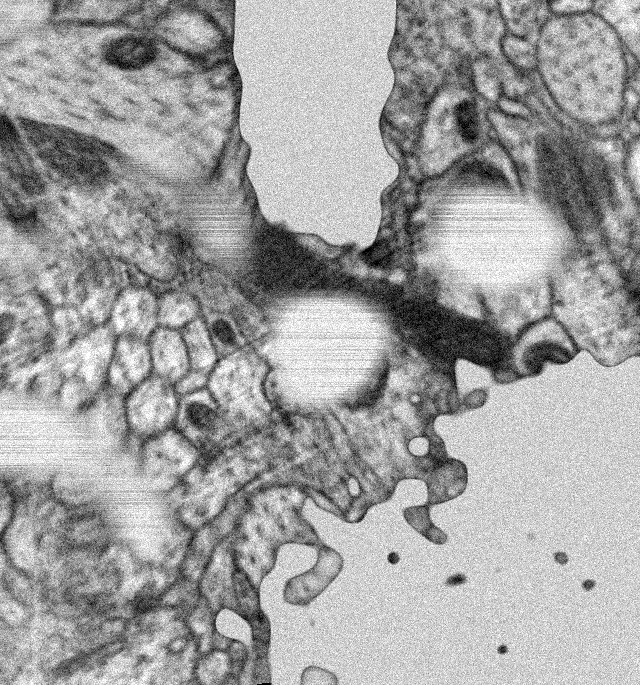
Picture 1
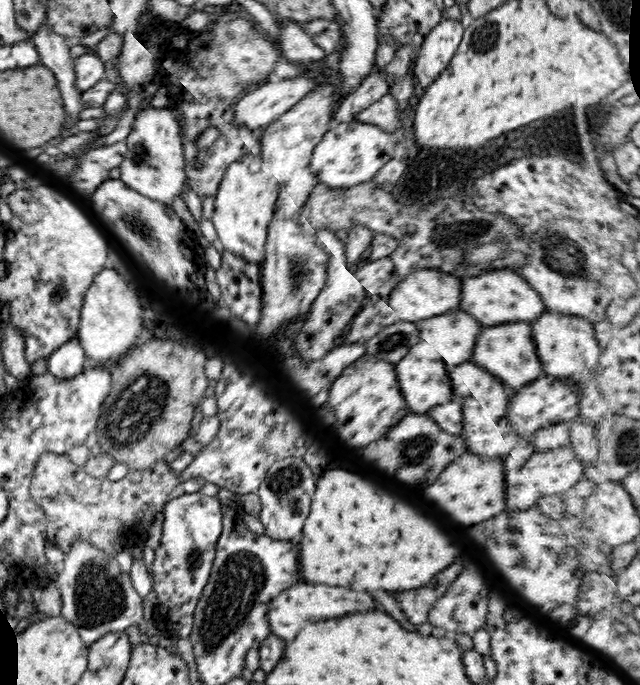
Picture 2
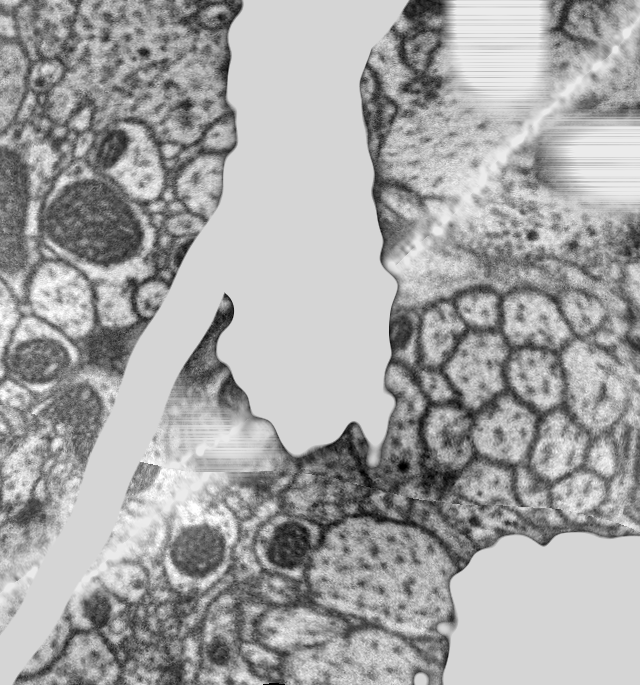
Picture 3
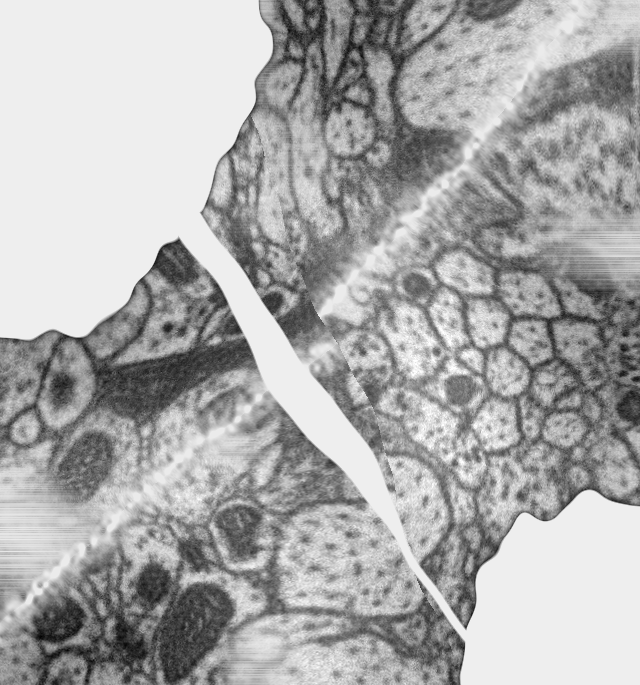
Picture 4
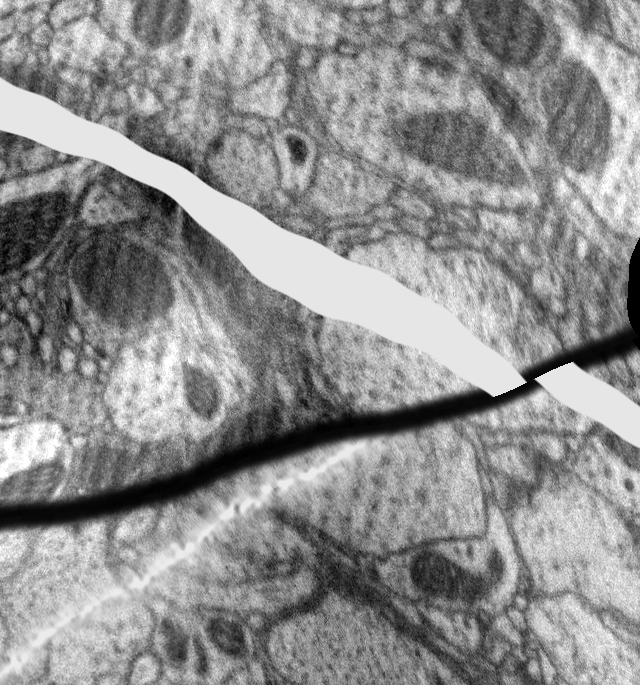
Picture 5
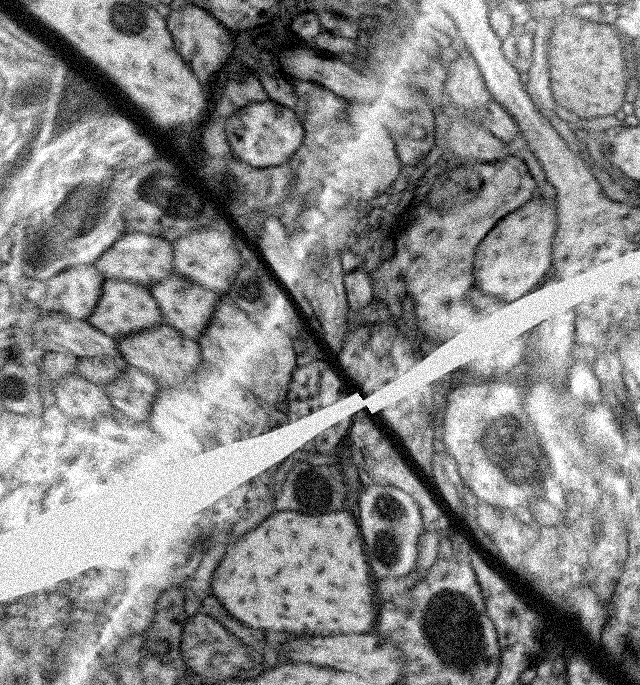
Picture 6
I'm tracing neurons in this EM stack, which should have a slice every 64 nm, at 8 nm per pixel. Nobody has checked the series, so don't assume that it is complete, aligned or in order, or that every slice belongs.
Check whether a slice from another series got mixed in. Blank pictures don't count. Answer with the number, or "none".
5

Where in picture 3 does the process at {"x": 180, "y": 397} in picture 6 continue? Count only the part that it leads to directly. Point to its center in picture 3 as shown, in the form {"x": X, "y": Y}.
{"x": 485, "y": 484}

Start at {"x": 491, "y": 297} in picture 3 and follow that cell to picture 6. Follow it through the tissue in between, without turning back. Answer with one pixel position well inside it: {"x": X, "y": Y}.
{"x": 210, "y": 258}

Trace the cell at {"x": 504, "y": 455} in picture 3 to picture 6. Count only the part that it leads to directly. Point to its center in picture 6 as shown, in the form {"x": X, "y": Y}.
{"x": 161, "y": 355}

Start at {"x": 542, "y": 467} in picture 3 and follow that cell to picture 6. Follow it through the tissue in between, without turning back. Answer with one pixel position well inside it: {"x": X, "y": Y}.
{"x": 58, "y": 332}

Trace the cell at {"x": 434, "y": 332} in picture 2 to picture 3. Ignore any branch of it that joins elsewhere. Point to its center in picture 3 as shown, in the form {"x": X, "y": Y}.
{"x": 476, "y": 371}

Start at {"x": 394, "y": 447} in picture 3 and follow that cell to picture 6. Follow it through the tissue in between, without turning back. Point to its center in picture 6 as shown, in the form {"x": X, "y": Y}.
{"x": 267, "y": 355}

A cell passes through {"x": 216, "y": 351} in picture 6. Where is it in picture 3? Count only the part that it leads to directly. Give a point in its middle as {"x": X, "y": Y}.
{"x": 441, "y": 328}

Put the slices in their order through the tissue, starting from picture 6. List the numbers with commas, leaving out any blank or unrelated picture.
6, 2, 4, 1, 3

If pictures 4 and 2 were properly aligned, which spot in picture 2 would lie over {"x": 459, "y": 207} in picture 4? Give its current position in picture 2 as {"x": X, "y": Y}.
{"x": 438, "y": 239}

